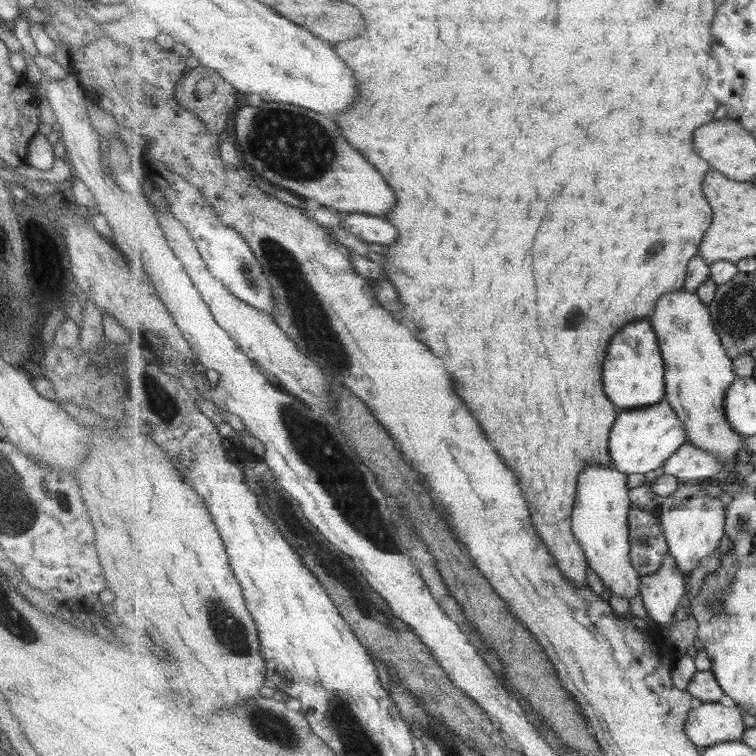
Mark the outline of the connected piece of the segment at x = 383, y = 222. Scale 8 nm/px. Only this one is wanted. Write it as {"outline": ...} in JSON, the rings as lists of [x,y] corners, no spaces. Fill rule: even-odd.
{"outline":[[[359,213],[341,215],[339,224],[342,228],[363,239],[365,243],[390,246],[399,238],[399,232],[395,226],[384,217]]]}

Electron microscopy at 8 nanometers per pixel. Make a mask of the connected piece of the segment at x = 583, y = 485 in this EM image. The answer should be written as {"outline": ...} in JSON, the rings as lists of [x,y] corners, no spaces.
{"outline":[[[592,464],[580,474],[572,514],[574,535],[587,555],[590,568],[613,596],[627,601],[639,596],[643,587],[642,575],[631,562],[630,490],[627,488],[627,474],[619,472],[614,465],[603,468]]]}

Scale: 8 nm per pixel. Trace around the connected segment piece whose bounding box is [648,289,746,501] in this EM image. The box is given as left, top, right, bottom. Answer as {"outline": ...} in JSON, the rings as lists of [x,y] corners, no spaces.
{"outline":[[[677,290],[657,301],[657,309],[649,319],[658,334],[662,355],[666,362],[665,400],[678,414],[688,442],[722,460],[726,471],[699,480],[700,492],[717,498],[732,500],[744,486],[739,474],[740,453],[746,438],[730,423],[726,413],[728,390],[739,377],[734,371],[734,360],[729,358],[722,338],[714,327],[711,310],[697,293]]]}

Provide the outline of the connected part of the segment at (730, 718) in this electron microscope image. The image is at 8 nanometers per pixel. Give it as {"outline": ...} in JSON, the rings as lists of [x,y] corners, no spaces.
{"outline":[[[719,702],[701,703],[698,708],[691,710],[686,722],[686,735],[699,748],[721,744],[723,742],[741,741],[746,733],[745,724],[743,724],[742,715],[745,713],[741,707],[723,706]]]}

